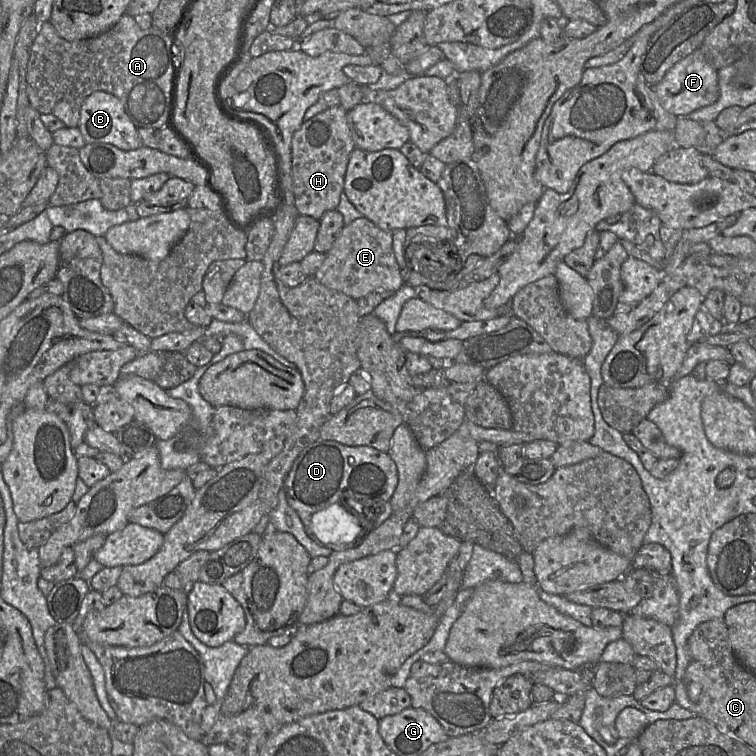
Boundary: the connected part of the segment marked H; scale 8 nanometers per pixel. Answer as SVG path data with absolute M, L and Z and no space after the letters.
M341 106L330 107L311 119L304 121L292 138L292 181L295 207L300 216L320 220L325 212L336 210L344 188L344 178L354 142L347 123L347 111Z

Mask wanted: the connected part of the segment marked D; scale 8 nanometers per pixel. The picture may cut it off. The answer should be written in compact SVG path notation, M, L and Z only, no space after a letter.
M318 439L296 457L284 480L283 490L287 503L298 514L309 536L314 513L339 504L359 522L358 506L367 502L390 501L397 483L397 467L387 452L369 446L349 447L336 441Z

